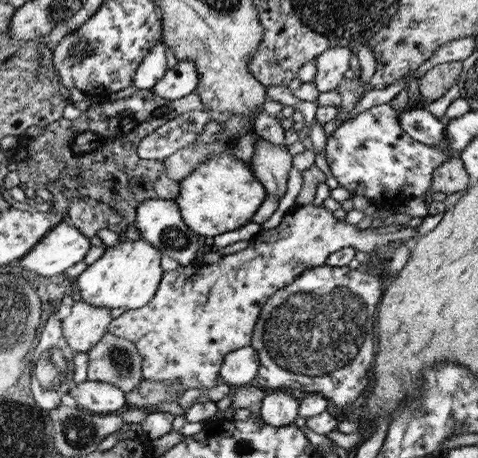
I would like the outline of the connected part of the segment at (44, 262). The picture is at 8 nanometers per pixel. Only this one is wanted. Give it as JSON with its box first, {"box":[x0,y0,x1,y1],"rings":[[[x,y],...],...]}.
{"box":[18,220,95,277],"rings":[[[66,220],[52,228],[28,254],[18,260],[22,269],[34,270],[47,277],[56,277],[74,264],[82,262],[95,240]]]}

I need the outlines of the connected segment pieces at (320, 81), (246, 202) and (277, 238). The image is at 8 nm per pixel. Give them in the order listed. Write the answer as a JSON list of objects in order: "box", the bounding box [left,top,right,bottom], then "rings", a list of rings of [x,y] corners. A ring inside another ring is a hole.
[{"box":[313,47,356,93],"rings":[[[356,47],[330,48],[315,58],[318,73],[313,84],[320,93],[334,90],[341,84],[346,71],[350,69],[350,58]]]},{"box":[175,149,267,237],"rings":[[[231,149],[206,157],[202,163],[192,169],[188,176],[180,180],[179,196],[175,199],[175,202],[178,204],[183,221],[191,231],[202,236],[214,237],[218,234],[224,234],[224,232],[238,230],[240,226],[246,226],[246,224],[252,222],[255,212],[266,198],[267,190],[252,173],[250,163],[236,158]]]},{"box":[108,203,418,392],"rings":[[[308,203],[297,206],[280,222],[278,228],[261,229],[242,251],[224,255],[224,258],[212,264],[191,263],[176,270],[164,271],[160,286],[152,300],[148,300],[148,304],[144,304],[142,308],[128,309],[118,318],[112,319],[108,333],[123,337],[136,346],[142,356],[143,379],[168,381],[182,392],[189,388],[210,389],[216,385],[223,358],[251,344],[252,330],[260,316],[260,310],[277,290],[287,287],[304,270],[326,265],[326,260],[332,252],[354,247],[356,250],[370,253],[382,244],[398,244],[414,239],[418,233],[418,228],[392,223],[377,228],[358,229],[356,225],[337,220],[333,213],[322,205],[313,206],[312,203]]]}]

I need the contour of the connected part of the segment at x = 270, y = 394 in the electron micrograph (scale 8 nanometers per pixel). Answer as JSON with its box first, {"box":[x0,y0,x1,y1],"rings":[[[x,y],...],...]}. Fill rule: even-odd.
{"box":[260,390,299,428],"rings":[[[268,390],[262,400],[260,417],[266,423],[276,428],[290,426],[298,418],[299,401],[290,391]]]}

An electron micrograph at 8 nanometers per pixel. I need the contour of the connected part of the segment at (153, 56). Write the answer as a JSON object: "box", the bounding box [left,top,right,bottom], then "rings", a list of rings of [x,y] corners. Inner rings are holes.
{"box":[132,36,168,89],"rings":[[[160,36],[158,42],[154,43],[152,51],[142,59],[142,63],[138,66],[134,74],[132,85],[137,89],[150,89],[161,80],[168,69],[166,62],[166,45],[164,45],[164,37]]]}

